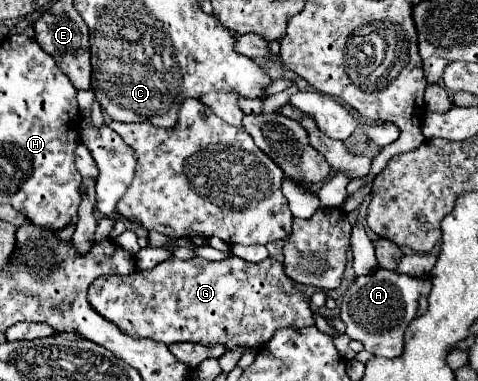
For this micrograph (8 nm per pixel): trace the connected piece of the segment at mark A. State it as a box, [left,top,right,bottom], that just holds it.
[339,269,429,357]

